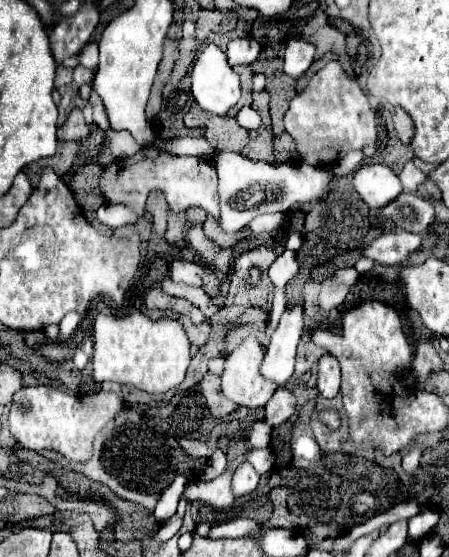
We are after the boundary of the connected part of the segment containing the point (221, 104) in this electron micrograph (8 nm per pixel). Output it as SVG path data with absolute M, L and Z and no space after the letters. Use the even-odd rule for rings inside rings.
M205 43L191 73L193 97L203 111L225 115L241 97L239 77L227 65L225 53L215 43Z

